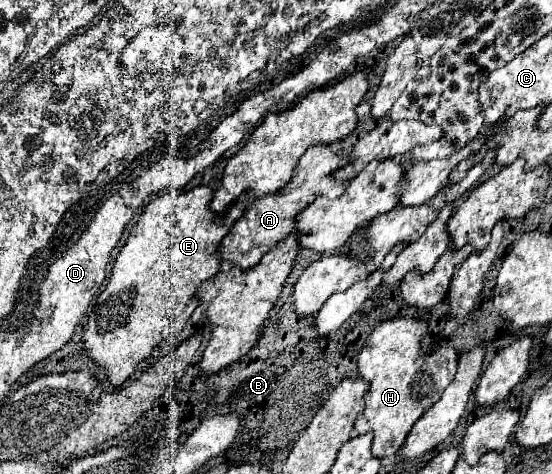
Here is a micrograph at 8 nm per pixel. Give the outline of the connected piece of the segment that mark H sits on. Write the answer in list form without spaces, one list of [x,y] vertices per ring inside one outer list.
[[[394,318],[380,322],[368,342],[356,356],[358,376],[370,382],[370,390],[366,394],[366,408],[356,418],[354,430],[358,434],[372,432],[372,454],[376,458],[394,456],[404,438],[412,430],[414,422],[440,400],[444,388],[454,380],[458,358],[454,348],[440,348],[432,354],[420,354],[420,340],[428,334],[428,324],[414,318]]]

